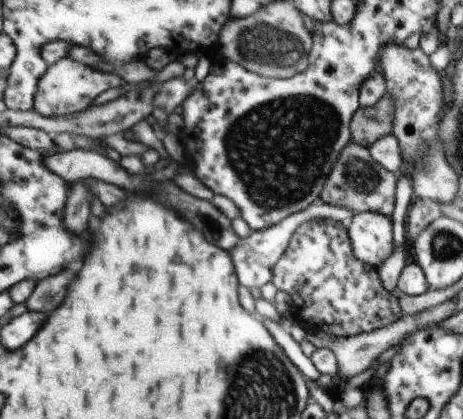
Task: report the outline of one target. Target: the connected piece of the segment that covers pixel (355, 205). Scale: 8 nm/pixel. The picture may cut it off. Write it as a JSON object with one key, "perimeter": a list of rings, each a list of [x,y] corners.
{"perimeter":[[[350,139],[330,170],[319,198],[326,204],[350,209],[352,213],[372,211],[389,217],[394,211],[396,187],[397,176],[379,165],[371,157],[368,148],[353,143]]]}

